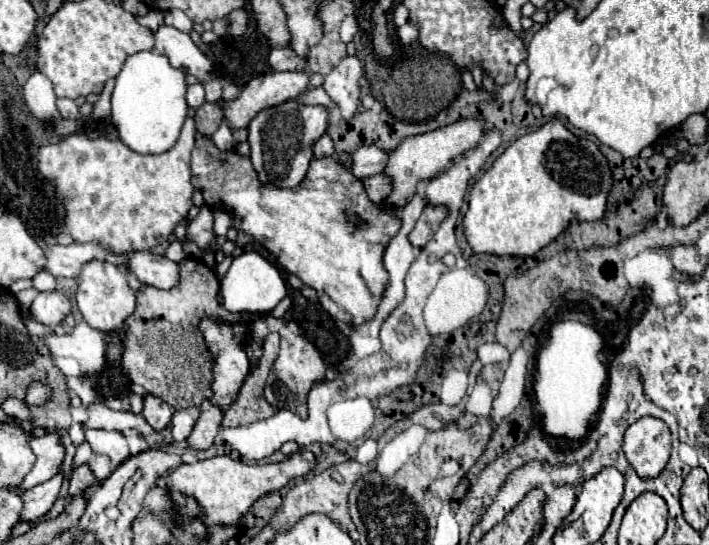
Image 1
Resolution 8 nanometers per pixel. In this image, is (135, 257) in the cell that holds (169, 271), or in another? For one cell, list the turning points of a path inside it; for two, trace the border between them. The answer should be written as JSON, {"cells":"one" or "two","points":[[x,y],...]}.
{"cells":"one","points":[[152,267]]}

